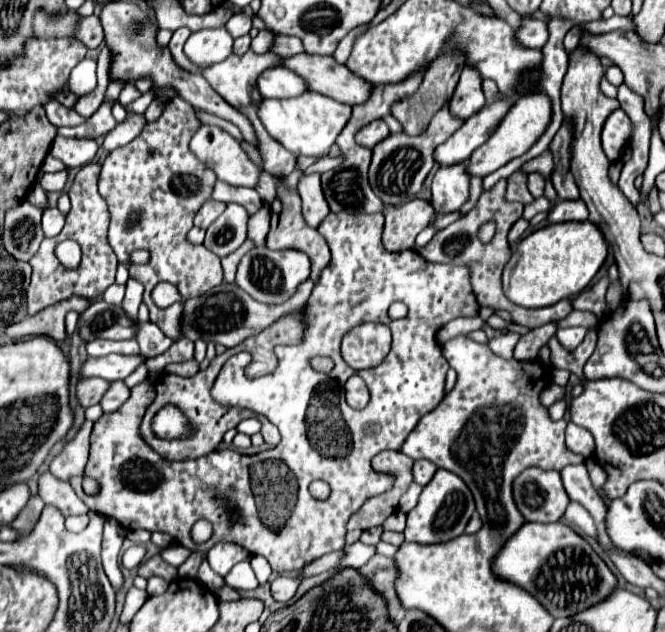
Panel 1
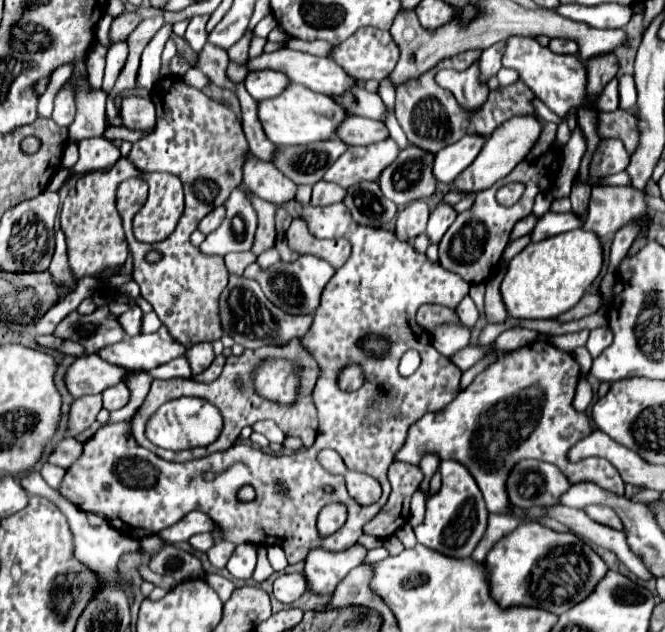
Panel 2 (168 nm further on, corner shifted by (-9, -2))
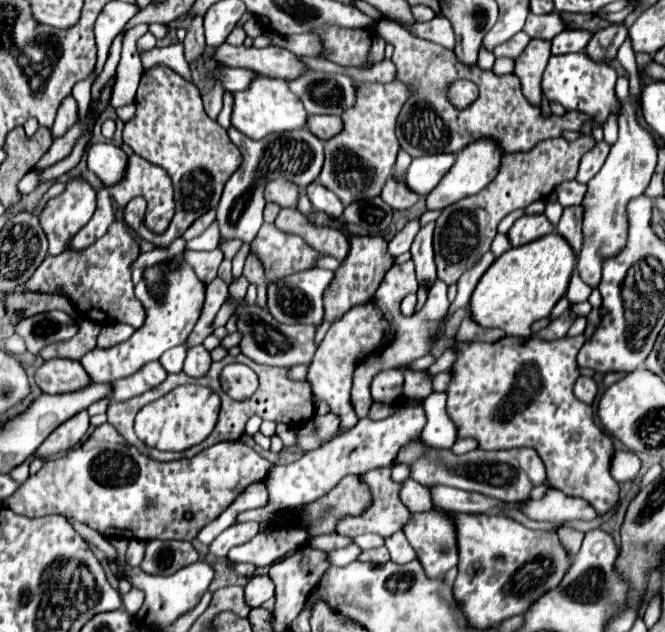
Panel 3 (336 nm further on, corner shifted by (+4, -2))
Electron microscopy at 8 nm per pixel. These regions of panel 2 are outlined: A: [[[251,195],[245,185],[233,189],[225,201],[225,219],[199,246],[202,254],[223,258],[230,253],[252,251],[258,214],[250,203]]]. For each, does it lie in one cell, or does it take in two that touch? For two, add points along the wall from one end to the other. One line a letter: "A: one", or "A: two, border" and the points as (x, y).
A: one

